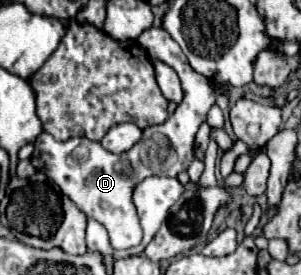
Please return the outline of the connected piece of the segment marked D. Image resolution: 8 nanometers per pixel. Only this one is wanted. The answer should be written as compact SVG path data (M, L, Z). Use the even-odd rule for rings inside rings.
M149 28L137 42L157 60L169 64L181 78L183 84L183 102L171 114L171 118L161 126L147 126L143 130L143 138L125 154L121 160L105 150L99 142L85 140L85 138L69 138L65 142L55 140L51 134L41 132L35 140L35 152L31 162L37 170L45 172L65 196L69 196L87 218L99 220L111 238L111 246L115 250L127 250L141 242L141 226L131 204L131 192L137 182L149 176L177 176L179 172L187 170L193 160L193 140L199 124L207 118L209 108L215 104L215 90L211 82L197 74L185 54L181 52L179 44L165 32L163 28Z

